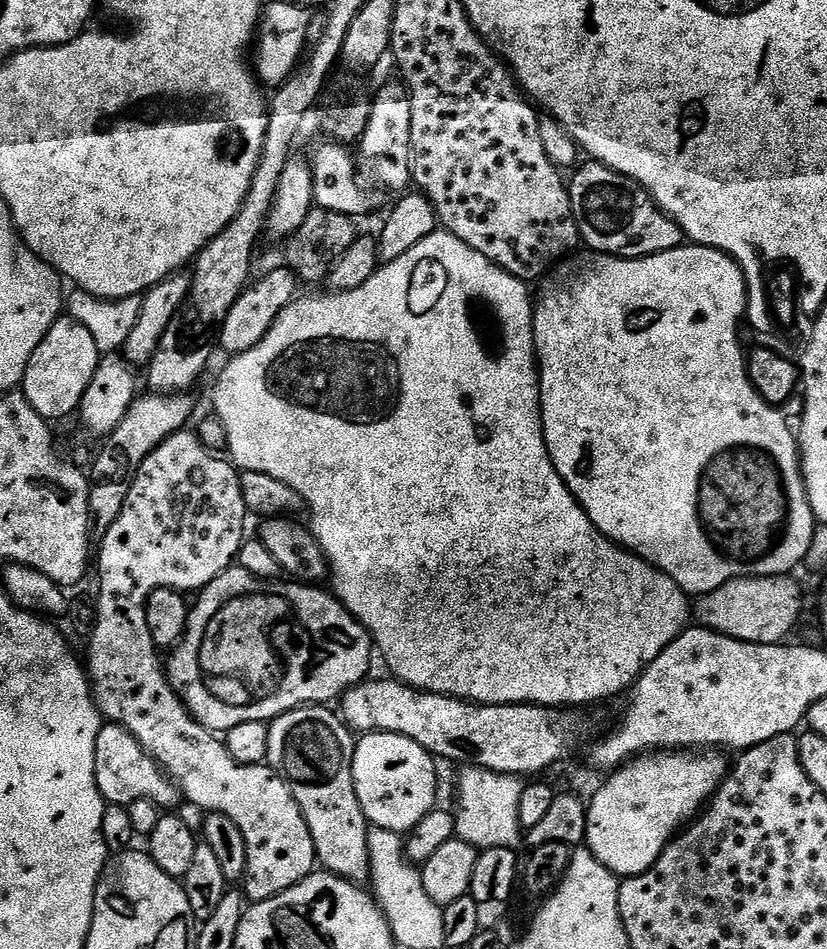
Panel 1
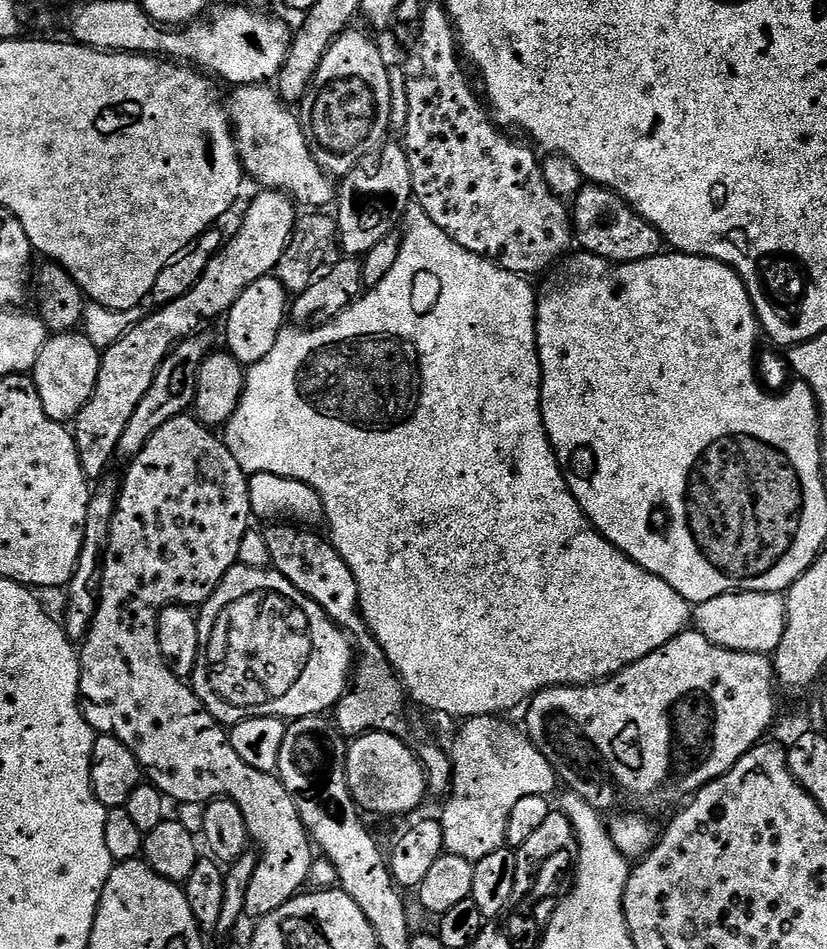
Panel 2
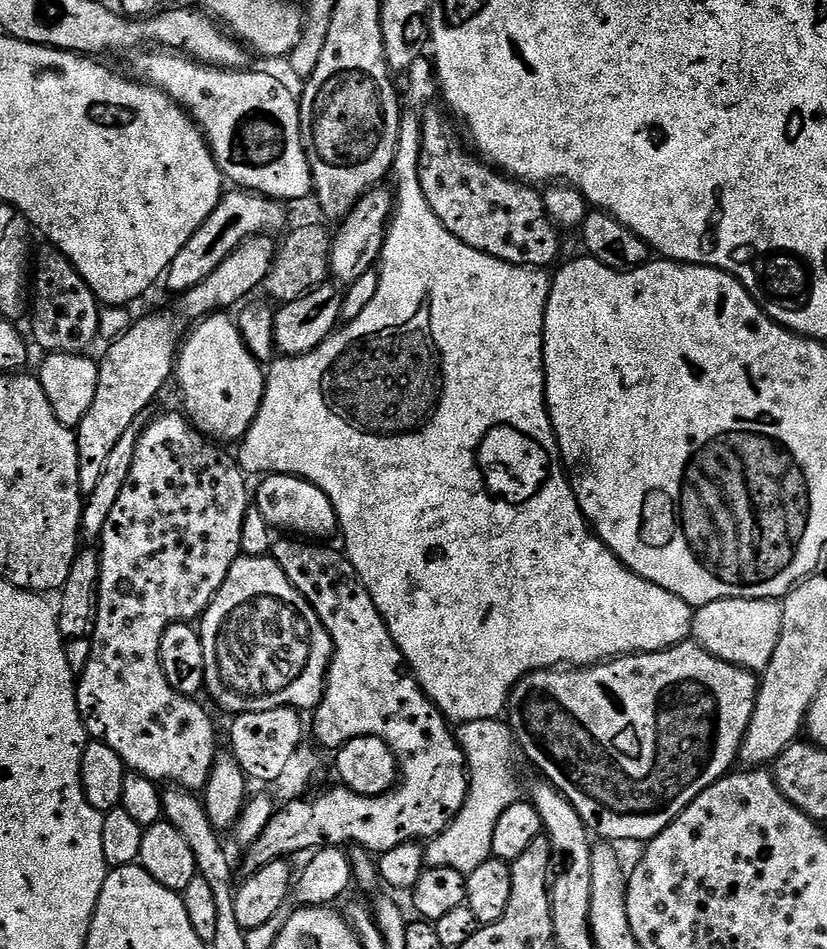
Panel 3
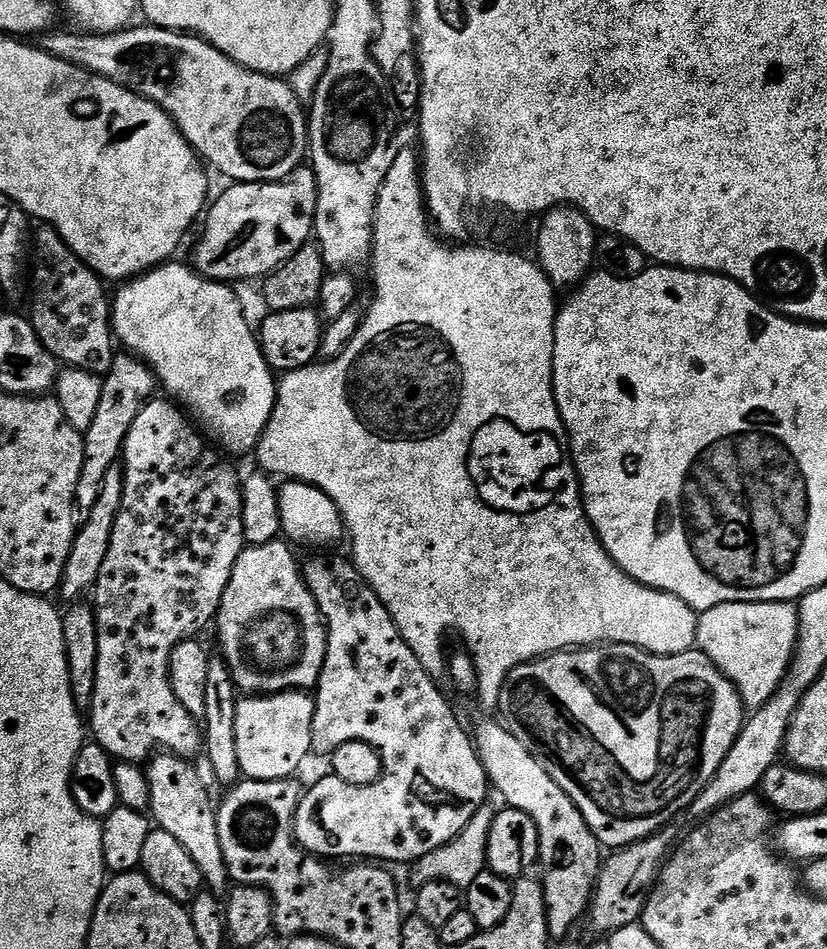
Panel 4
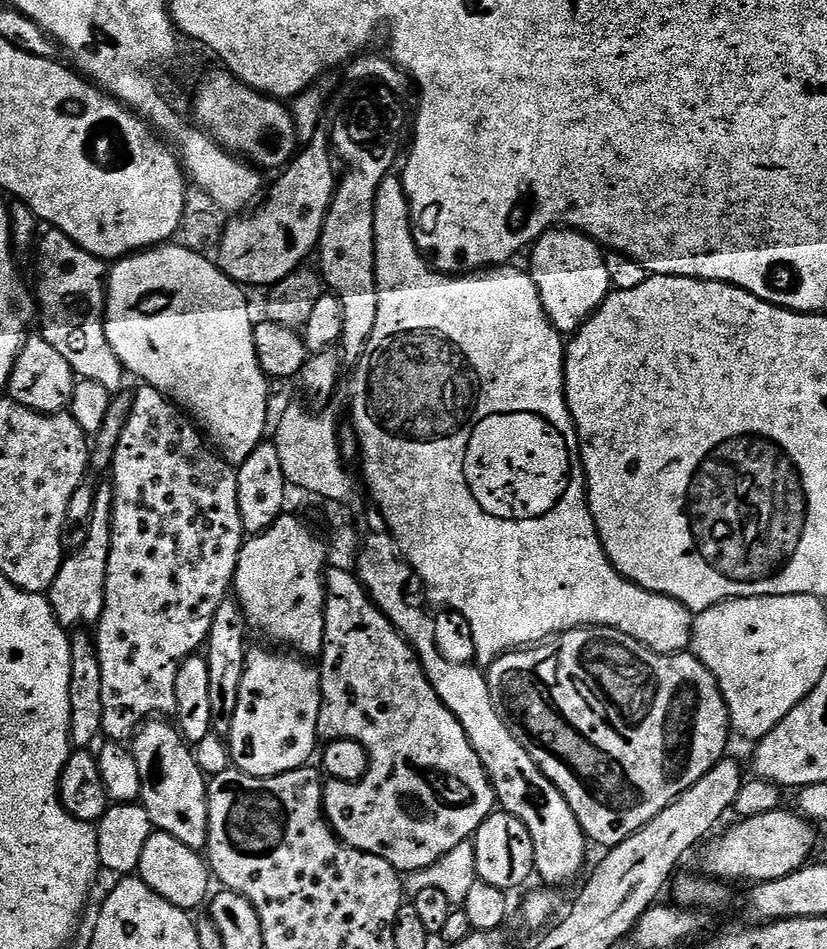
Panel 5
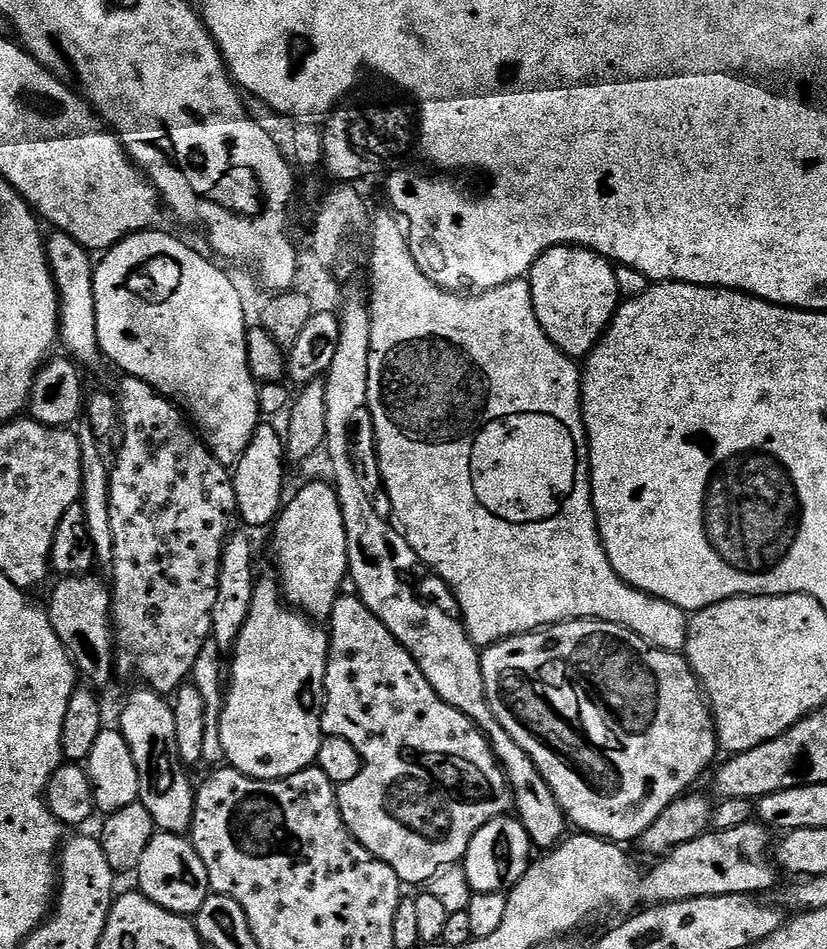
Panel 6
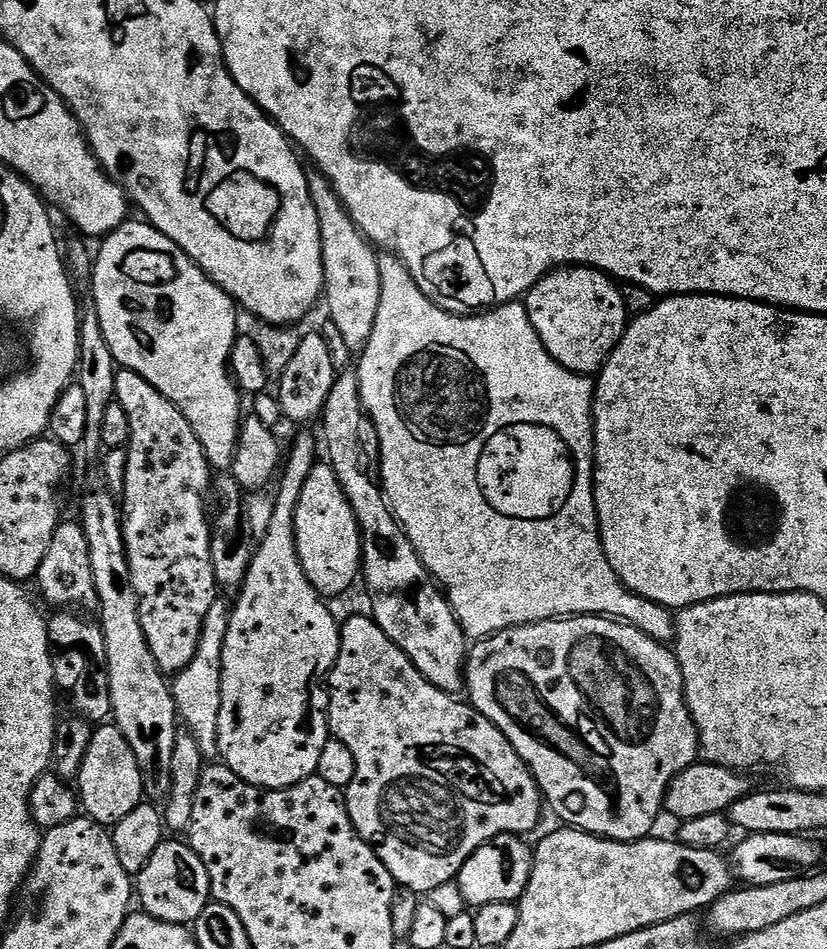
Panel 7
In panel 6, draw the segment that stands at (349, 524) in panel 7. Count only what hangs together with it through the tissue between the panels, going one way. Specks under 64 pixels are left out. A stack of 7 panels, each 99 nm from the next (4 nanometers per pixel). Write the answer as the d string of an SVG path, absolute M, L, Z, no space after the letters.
M316 480L305 488L296 492L296 497L285 503L274 525L276 533L272 536L272 552L276 555L276 568L280 571L278 583L284 593L284 599L293 608L304 613L305 616L324 622L331 617L336 600L342 595L340 588L349 579L348 574L348 547L346 546L346 526L342 522L340 499L335 487L331 483L323 484Z

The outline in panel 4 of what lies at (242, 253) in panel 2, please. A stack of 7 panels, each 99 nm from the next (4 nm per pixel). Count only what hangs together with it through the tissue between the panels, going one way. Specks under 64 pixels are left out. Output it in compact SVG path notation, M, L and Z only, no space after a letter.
M117 355L108 372L102 379L102 399L98 401L98 411L94 413L94 421L90 430L83 433L84 457L82 458L82 474L78 478L76 506L81 513L87 514L98 502L98 494L102 490L102 478L106 478L106 470L121 459L124 450L124 439L130 434L130 426L134 426L134 418L153 399L155 388L158 388L156 375L143 360L131 355Z

